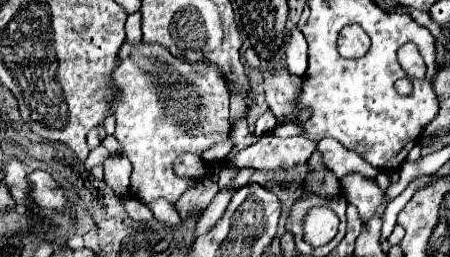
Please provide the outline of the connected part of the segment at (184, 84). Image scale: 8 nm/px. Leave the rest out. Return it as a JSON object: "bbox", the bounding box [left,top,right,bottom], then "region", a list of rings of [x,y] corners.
{"bbox":[113,44,229,204],"region":[[[123,44],[119,52],[119,66],[115,68],[113,82],[121,88],[121,94],[115,98],[113,116],[117,120],[115,136],[123,146],[123,156],[133,164],[131,174],[131,194],[143,204],[151,204],[157,198],[167,198],[171,204],[187,190],[191,178],[177,178],[173,172],[173,160],[181,152],[201,154],[213,142],[223,142],[229,138],[229,92],[219,76],[215,66],[207,64],[187,64],[167,52],[163,46],[131,46]]]}

